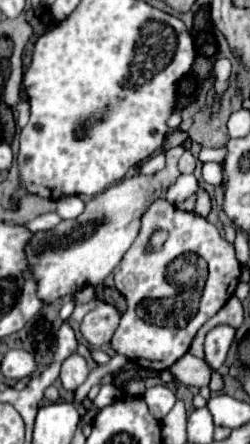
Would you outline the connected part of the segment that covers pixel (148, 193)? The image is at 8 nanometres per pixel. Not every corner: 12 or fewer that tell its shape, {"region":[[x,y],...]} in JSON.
{"region":[[122,179],[76,219],[36,231],[26,263],[38,299],[96,287],[134,243],[140,217],[178,179]]}

